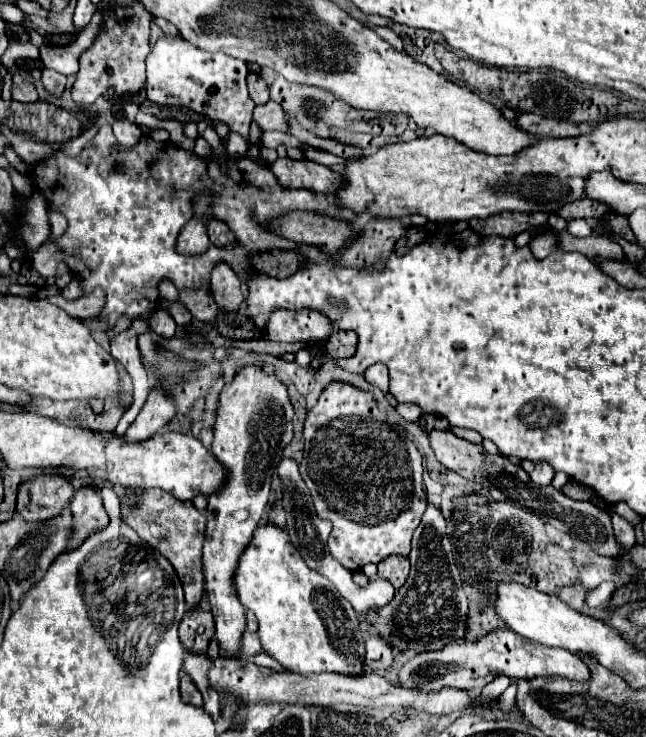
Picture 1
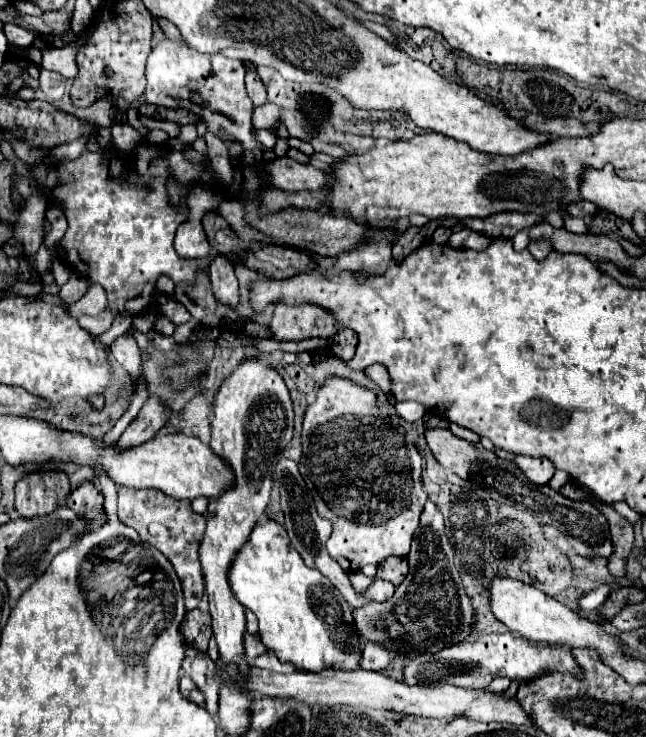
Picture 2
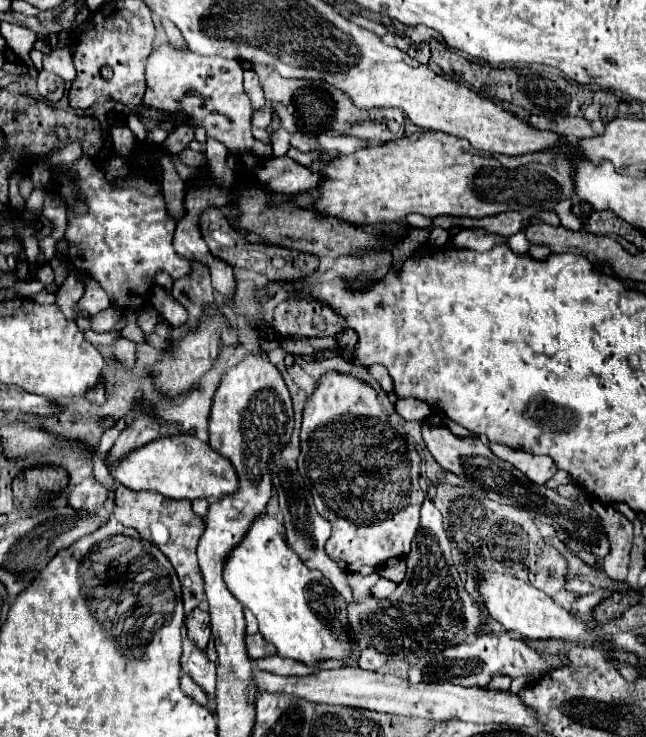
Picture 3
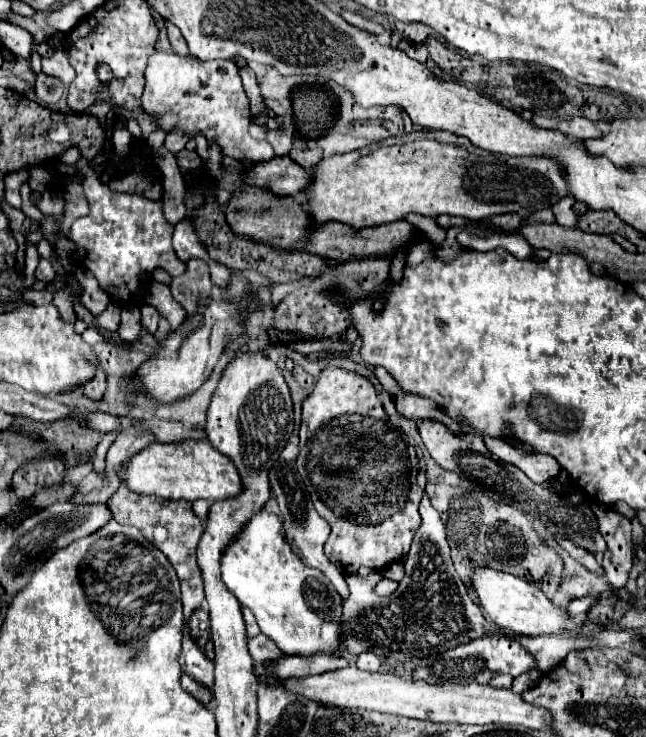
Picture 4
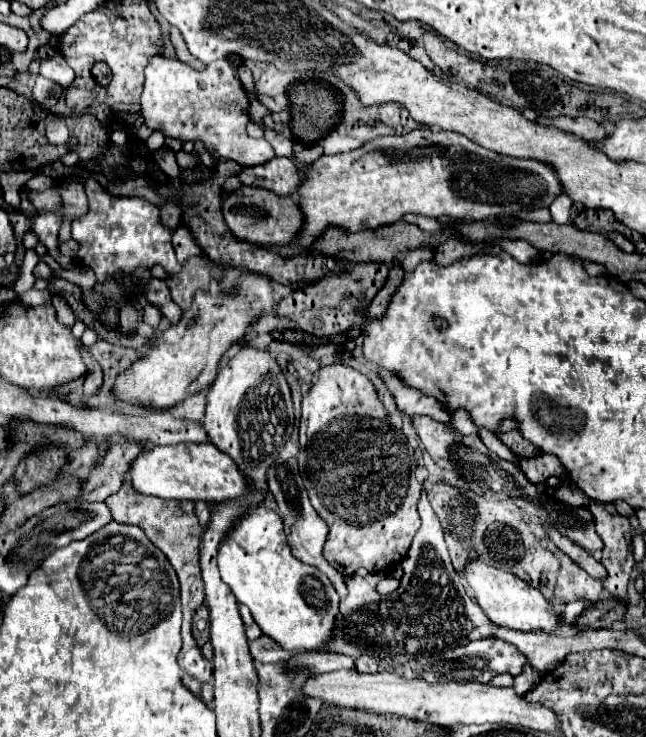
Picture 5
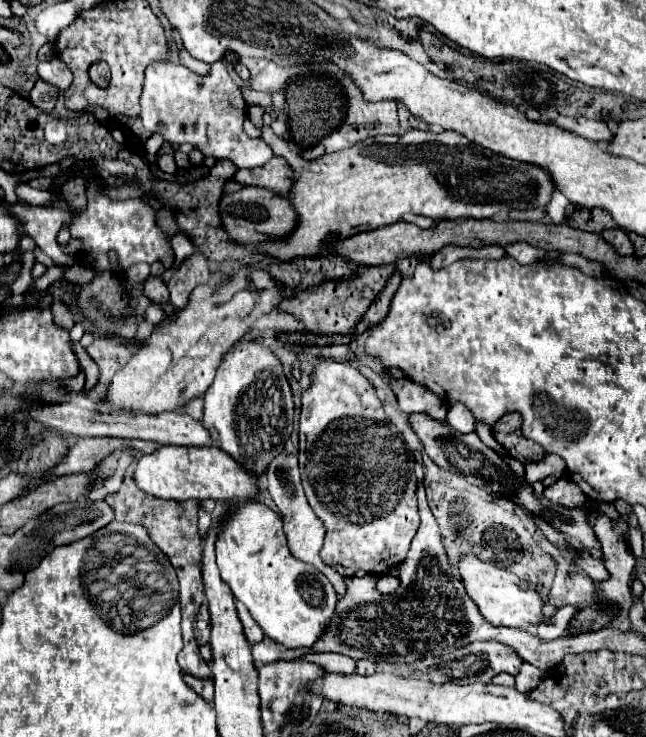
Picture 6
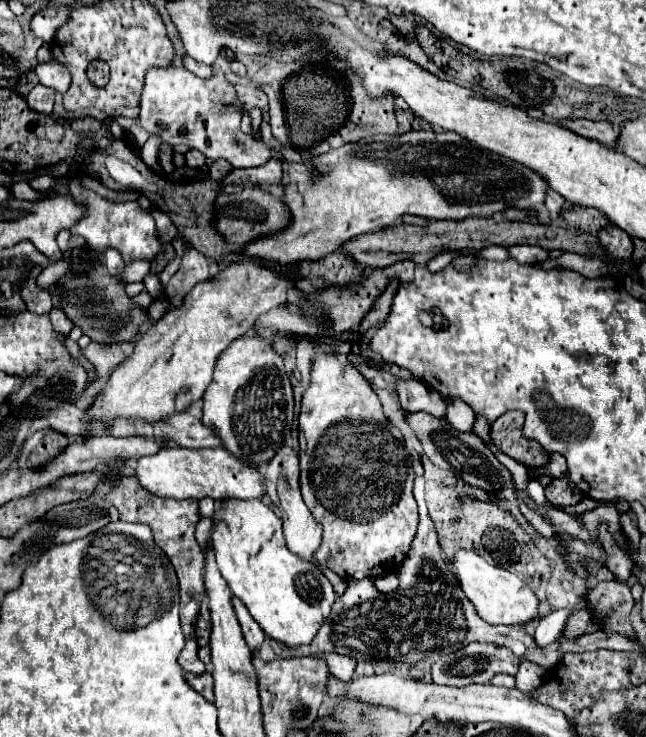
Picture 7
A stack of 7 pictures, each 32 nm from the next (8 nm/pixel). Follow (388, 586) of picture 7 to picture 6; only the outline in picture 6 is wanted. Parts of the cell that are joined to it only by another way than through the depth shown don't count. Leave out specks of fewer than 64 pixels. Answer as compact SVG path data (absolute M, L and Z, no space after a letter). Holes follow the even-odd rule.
M388 574L388 576L382 576L379 578L376 588L380 594L390 594L390 592L394 592L394 590L398 588L398 578L396 578L396 576Z

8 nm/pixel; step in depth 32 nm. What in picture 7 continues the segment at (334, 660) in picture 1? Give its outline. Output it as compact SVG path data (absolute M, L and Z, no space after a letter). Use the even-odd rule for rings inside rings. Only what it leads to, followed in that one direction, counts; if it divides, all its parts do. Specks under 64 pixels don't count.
M224 498L212 520L212 550L232 594L248 606L252 618L270 638L282 640L286 646L310 644L320 622L328 618L336 594L316 564L288 550L280 516L260 500Z

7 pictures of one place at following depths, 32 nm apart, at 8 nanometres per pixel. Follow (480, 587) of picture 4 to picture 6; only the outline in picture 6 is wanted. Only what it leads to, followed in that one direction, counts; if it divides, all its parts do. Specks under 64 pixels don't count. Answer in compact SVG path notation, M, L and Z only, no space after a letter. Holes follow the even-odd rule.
M462 554L458 562L458 572L464 582L466 594L472 598L472 602L478 606L484 620L488 620L490 624L526 628L546 620L546 616L542 614L542 604L544 604L542 598L516 574L484 562L476 554Z

